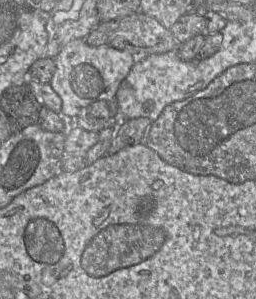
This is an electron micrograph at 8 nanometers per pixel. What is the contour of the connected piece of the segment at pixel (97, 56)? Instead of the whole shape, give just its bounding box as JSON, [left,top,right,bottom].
[50,39,137,122]

